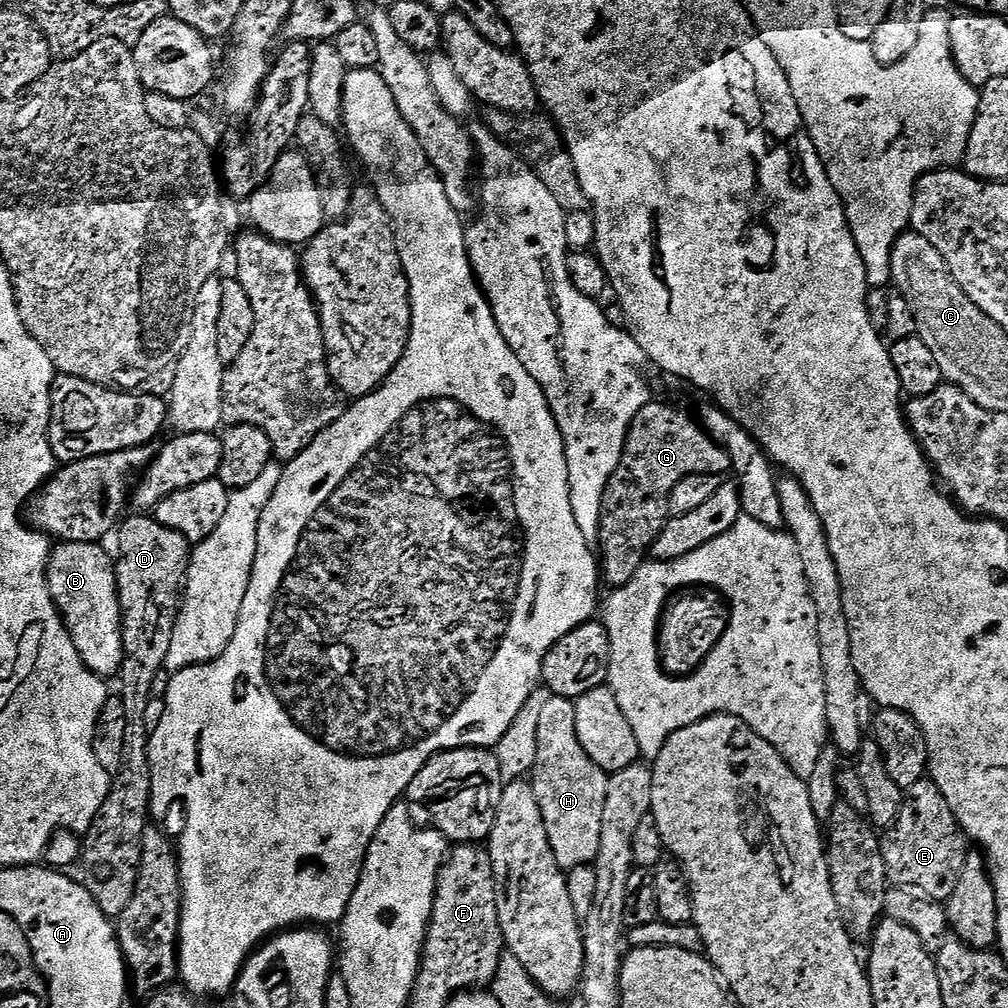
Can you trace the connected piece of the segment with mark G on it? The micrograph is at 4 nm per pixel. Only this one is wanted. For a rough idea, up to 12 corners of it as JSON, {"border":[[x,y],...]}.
{"border":[[638,410],[640,452],[608,477],[600,556],[656,539],[670,490],[733,464],[695,419]]}

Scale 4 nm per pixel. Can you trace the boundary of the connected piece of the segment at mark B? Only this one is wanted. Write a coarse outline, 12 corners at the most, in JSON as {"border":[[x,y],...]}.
{"border":[[57,543],[46,575],[91,675],[126,657],[114,560]]}

